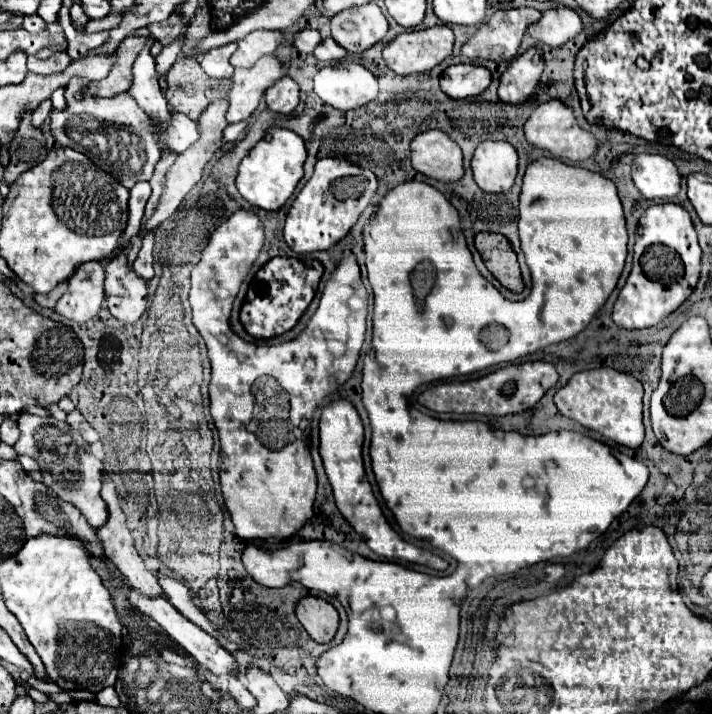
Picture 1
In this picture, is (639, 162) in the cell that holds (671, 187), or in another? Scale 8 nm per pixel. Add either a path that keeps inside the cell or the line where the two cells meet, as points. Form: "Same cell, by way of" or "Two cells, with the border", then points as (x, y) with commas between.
Same cell, by way of (640, 161)

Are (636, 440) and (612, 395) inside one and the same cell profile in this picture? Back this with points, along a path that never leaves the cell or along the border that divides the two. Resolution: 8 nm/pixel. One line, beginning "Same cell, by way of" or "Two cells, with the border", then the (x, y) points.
Same cell, by way of (629, 398)

